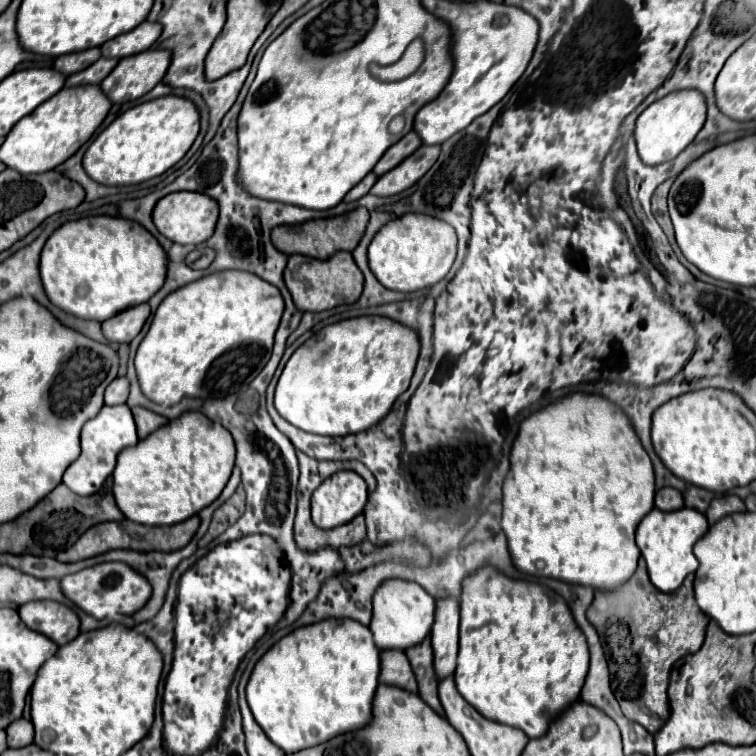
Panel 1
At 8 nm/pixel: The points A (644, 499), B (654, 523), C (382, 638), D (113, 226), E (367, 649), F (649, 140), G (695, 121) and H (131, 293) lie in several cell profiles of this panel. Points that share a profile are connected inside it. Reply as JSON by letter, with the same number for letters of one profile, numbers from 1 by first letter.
{"A":1,"B":2,"C":3,"D":4,"E":5,"F":6,"G":6,"H":4}

